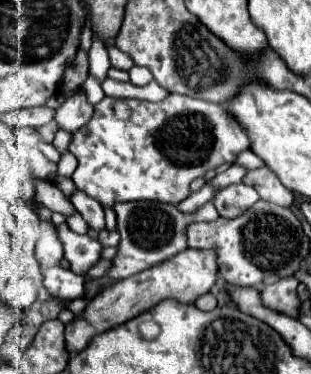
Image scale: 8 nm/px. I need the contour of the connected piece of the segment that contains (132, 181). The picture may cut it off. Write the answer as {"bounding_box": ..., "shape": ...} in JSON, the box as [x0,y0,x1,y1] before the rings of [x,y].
{"bounding_box":[69,94,251,208],"shape":[[[169,94],[161,102],[129,100],[133,114],[127,122],[121,122],[113,114],[113,102],[115,98],[105,96],[99,104],[95,104],[93,118],[83,128],[73,132],[69,144],[69,152],[73,152],[79,160],[79,166],[73,172],[71,180],[75,182],[77,190],[83,190],[89,196],[97,198],[103,206],[111,208],[115,202],[129,200],[155,200],[165,204],[179,204],[189,196],[189,184],[195,178],[205,176],[209,170],[215,170],[225,162],[233,164],[239,152],[251,148],[251,140],[245,128],[221,104],[181,94]]]}

